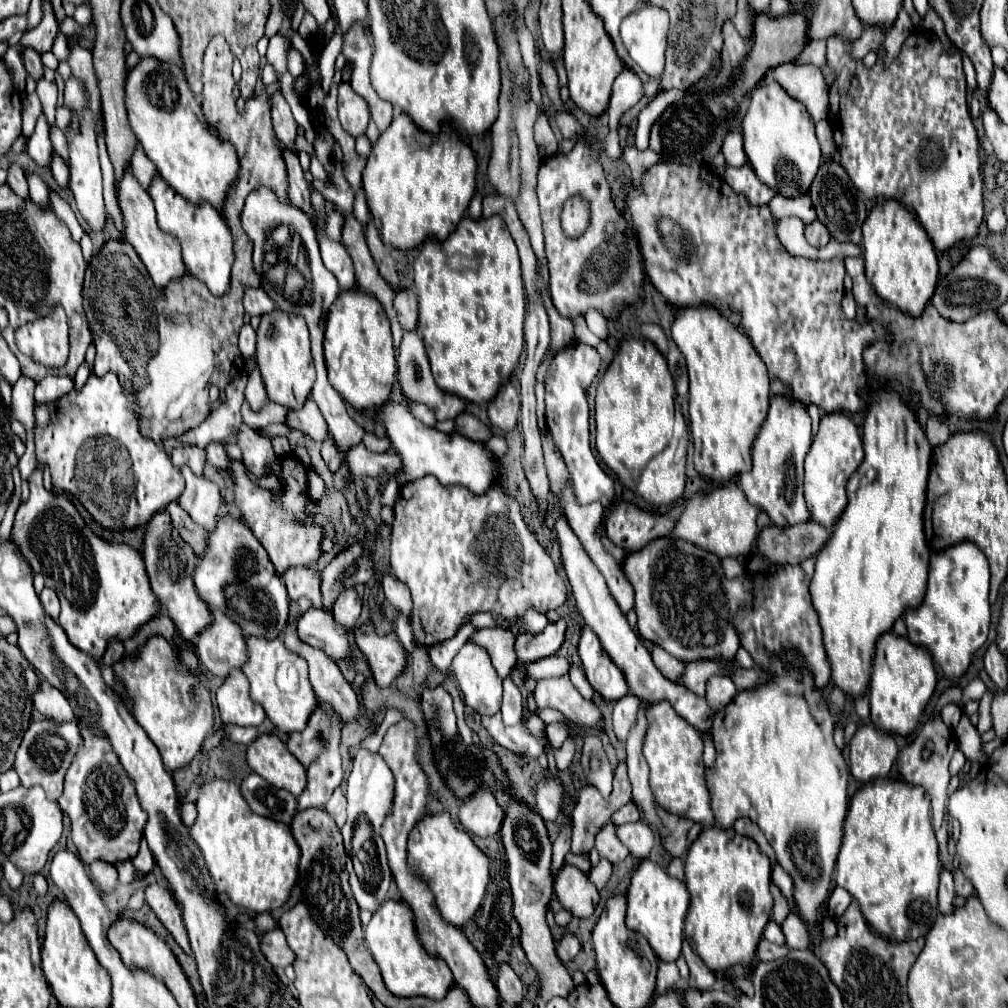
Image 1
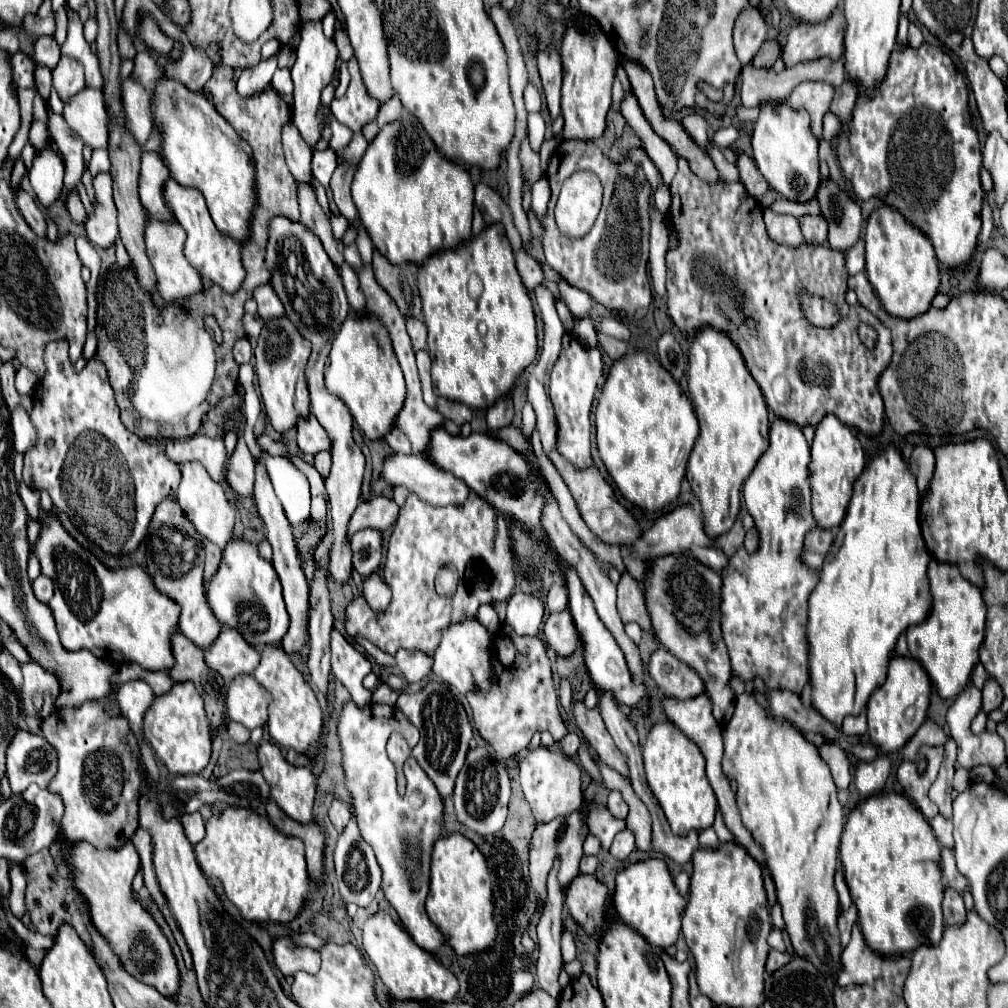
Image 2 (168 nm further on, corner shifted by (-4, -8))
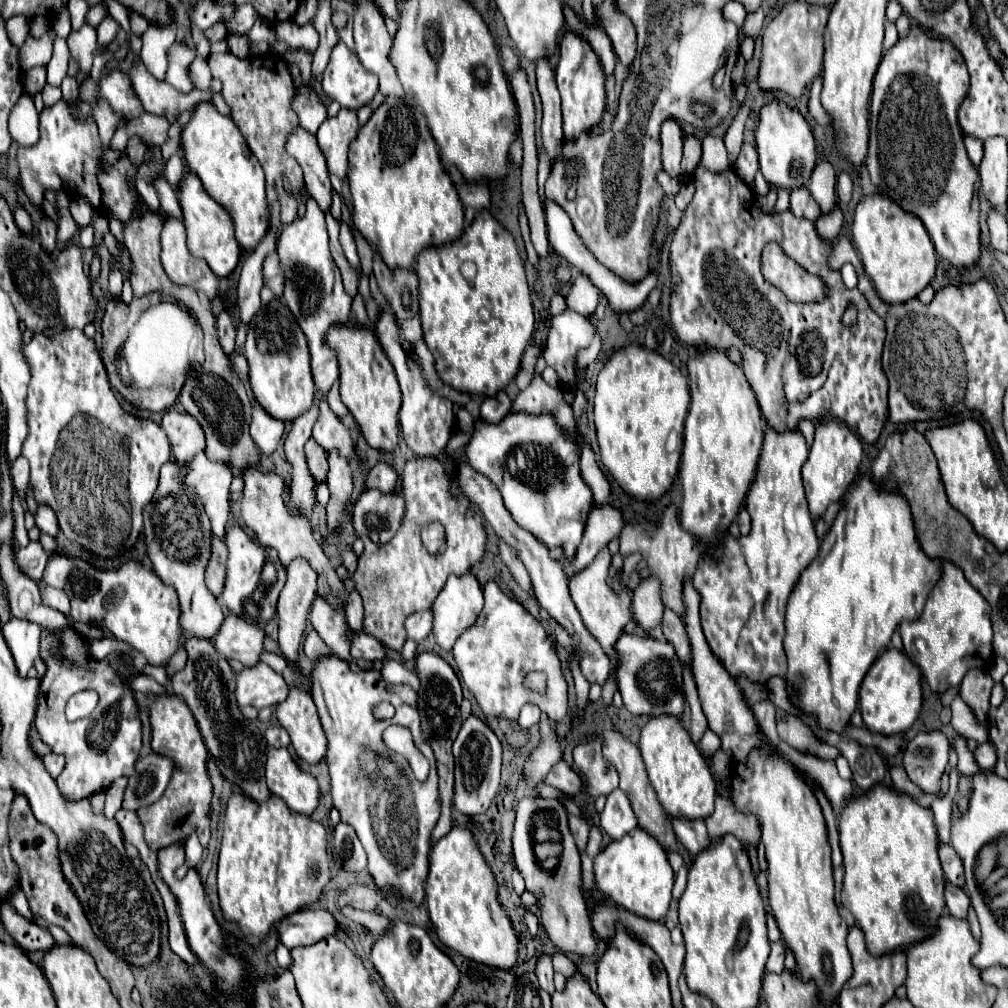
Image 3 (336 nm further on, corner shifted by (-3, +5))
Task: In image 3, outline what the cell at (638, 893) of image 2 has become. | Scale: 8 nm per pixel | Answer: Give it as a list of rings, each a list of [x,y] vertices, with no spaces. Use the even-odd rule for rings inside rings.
[[[636,827],[618,841],[608,843],[594,857],[594,885],[604,903],[612,903],[646,919],[664,919],[672,901],[674,871],[662,845],[644,829]]]

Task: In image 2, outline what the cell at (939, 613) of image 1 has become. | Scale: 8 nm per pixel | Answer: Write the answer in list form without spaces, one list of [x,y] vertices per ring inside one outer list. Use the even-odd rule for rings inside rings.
[[[932,560],[928,568],[928,578],[933,608],[925,622],[909,626],[907,644],[911,656],[925,666],[941,698],[955,698],[969,684],[971,672],[977,664],[977,654],[985,640],[987,608],[981,598],[981,590],[965,580],[955,564]]]

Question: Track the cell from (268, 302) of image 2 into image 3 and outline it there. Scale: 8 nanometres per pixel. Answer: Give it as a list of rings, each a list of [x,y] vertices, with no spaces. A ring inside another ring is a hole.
[[[270,253],[264,261],[264,285],[268,285],[276,297],[282,295],[282,287],[284,287],[284,273],[280,267],[280,259],[278,253]]]

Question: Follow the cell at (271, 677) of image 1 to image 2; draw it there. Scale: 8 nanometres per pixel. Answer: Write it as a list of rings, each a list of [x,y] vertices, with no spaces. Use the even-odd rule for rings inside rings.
[[[263,646],[259,666],[253,670],[253,678],[269,692],[269,734],[275,744],[283,748],[293,748],[301,754],[309,754],[309,748],[317,742],[323,728],[323,712],[319,700],[311,686],[305,682],[303,674],[295,668],[291,658],[281,650],[281,646]]]

